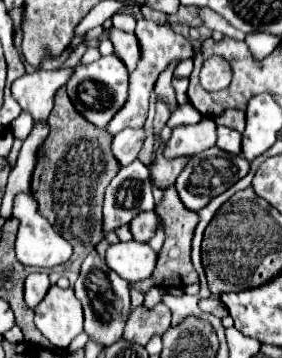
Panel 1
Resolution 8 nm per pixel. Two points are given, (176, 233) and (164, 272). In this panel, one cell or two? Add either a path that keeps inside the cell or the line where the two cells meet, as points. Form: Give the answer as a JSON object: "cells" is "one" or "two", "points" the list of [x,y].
{"cells":"one","points":[[181,258]]}

